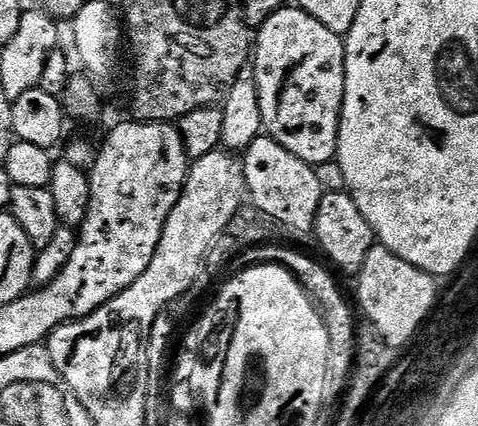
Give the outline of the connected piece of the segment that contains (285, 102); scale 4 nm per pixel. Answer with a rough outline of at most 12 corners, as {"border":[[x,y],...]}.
{"border":[[299,6],[259,25],[264,132],[335,161],[343,39]]}

